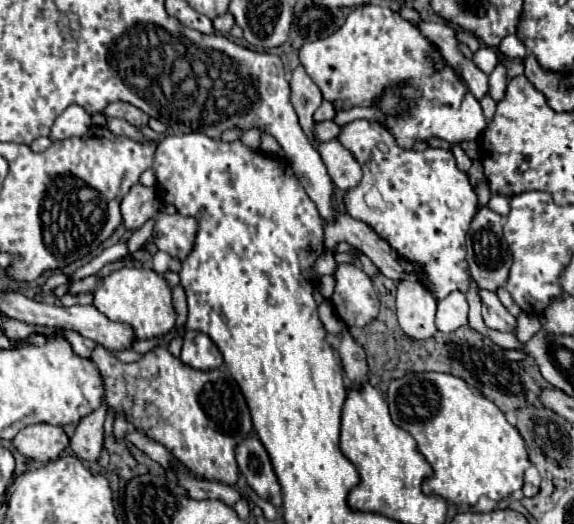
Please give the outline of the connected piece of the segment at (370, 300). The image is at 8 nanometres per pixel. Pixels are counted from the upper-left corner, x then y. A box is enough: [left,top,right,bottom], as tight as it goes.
[331,264,379,328]

